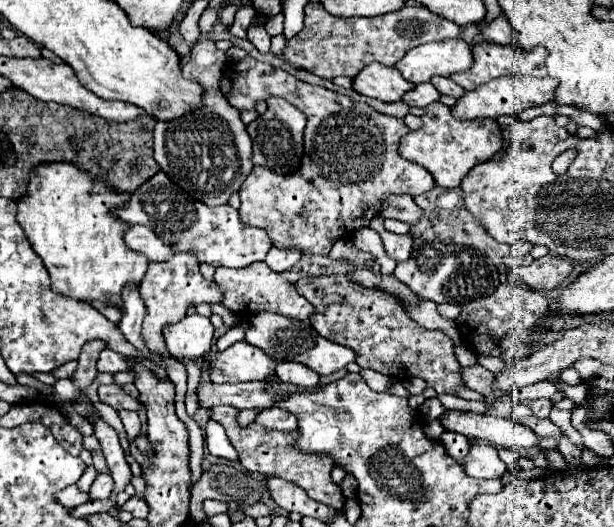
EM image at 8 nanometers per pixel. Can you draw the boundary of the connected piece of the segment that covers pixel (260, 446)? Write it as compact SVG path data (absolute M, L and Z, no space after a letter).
M228 405L212 407L212 411L210 411L210 419L218 421L226 429L226 435L228 435L230 443L234 445L234 449L238 451L238 459L244 469L292 481L298 487L302 487L310 499L330 505L336 511L343 509L344 495L340 493L340 487L334 485L330 479L330 471L332 471L330 457L316 455L316 453L308 455L308 453L298 453L296 449L286 449L286 445L290 441L294 441L294 437L286 437L286 433L266 433L266 429L258 429L258 425L254 425L254 423L250 423L248 427L238 427L236 415L238 415L238 409L228 407Z

